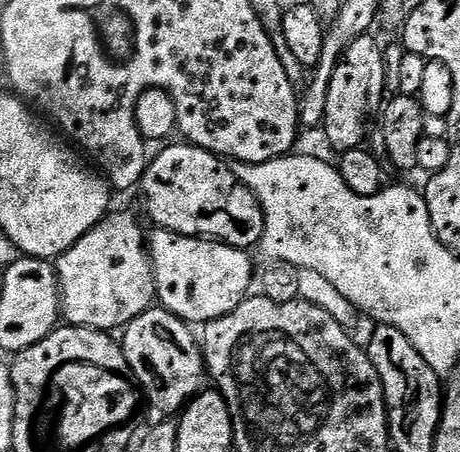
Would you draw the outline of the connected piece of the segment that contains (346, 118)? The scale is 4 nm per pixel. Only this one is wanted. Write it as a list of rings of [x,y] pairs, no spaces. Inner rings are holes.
[[[368,35],[357,39],[345,51],[339,60],[337,71],[333,71],[333,79],[329,83],[329,95],[325,99],[325,115],[321,133],[338,151],[358,149],[368,140],[367,124],[371,116],[378,114],[385,104],[383,92],[387,89],[387,61],[383,58],[383,49]]]

